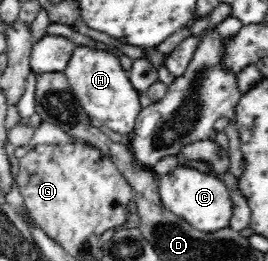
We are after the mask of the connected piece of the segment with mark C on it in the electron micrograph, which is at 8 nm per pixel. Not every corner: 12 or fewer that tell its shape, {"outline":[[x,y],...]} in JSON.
{"outline":[[179,165],[157,179],[162,205],[193,228],[230,226],[217,175]]}

